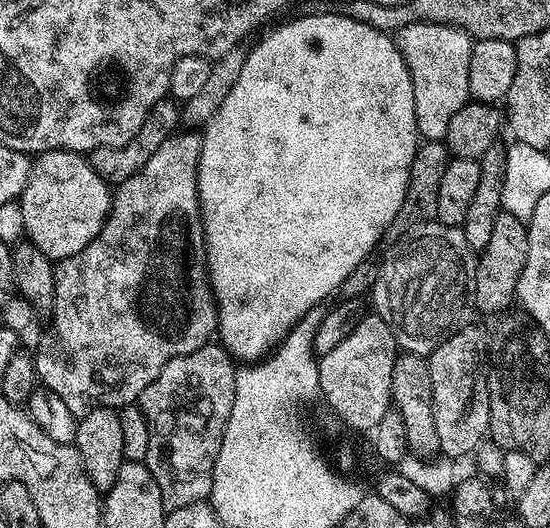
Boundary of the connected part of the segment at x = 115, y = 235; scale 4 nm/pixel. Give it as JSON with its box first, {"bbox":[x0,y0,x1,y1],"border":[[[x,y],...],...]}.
{"bbox":[37,132,217,408],"border":[[[175,132],[163,144],[159,144],[159,152],[131,176],[131,180],[122,182],[116,187],[113,194],[113,204],[109,207],[109,217],[101,225],[101,230],[83,248],[83,252],[75,252],[75,256],[67,256],[56,263],[53,271],[53,283],[55,284],[55,296],[53,297],[53,328],[57,332],[57,338],[65,349],[65,359],[58,366],[53,366],[53,358],[49,354],[37,354],[37,376],[42,386],[48,386],[50,390],[59,392],[63,400],[74,408],[81,408],[86,405],[85,397],[90,394],[94,403],[102,406],[120,408],[122,406],[134,405],[140,399],[143,388],[163,372],[163,368],[175,356],[195,352],[199,348],[210,345],[217,328],[217,304],[213,300],[213,289],[209,286],[207,267],[205,264],[205,229],[201,223],[201,205],[197,195],[197,161],[201,155],[201,134],[197,132]]]}

